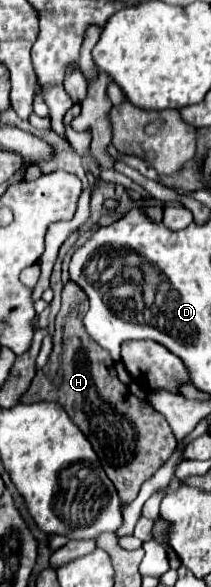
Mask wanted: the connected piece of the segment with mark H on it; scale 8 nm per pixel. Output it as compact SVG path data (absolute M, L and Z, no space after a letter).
M68 281L62 291L62 309L56 317L50 361L46 367L36 371L36 377L22 401L58 401L92 443L104 471L120 491L120 501L132 503L142 483L150 479L172 455L176 439L164 415L156 413L150 403L140 401L118 379L110 353L96 345L84 329L82 317L86 311L88 299L84 291Z

